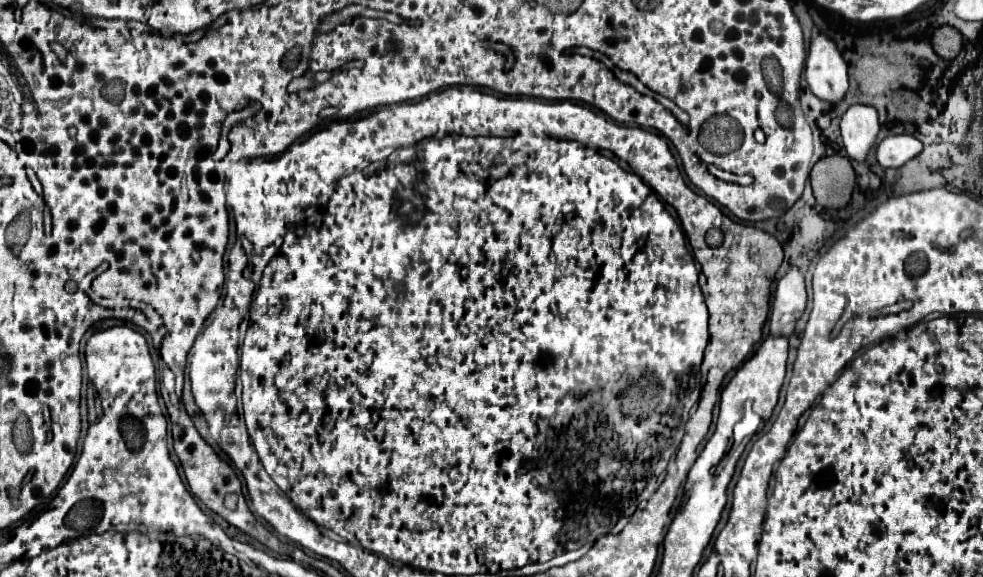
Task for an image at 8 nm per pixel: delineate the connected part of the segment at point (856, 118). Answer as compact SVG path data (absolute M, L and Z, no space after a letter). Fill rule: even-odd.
M852 105L840 117L840 131L848 157L854 161L864 161L876 141L878 129L878 111L872 105Z

